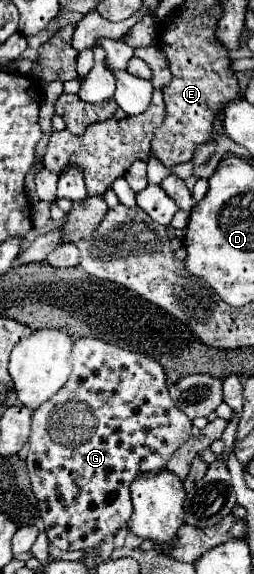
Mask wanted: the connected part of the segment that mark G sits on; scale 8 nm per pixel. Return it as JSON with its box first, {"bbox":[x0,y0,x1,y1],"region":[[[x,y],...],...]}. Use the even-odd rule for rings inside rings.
{"bbox":[27,337,191,551],"region":[[[93,337],[77,339],[77,343],[73,347],[73,371],[71,371],[67,383],[57,391],[57,395],[53,395],[49,401],[45,401],[41,407],[35,409],[33,423],[31,423],[31,435],[29,435],[29,443],[31,445],[29,445],[29,455],[27,455],[27,467],[29,467],[31,485],[33,485],[35,497],[39,501],[39,511],[41,511],[41,519],[45,523],[45,533],[47,533],[49,541],[55,543],[63,551],[69,551],[69,549],[71,551],[75,551],[75,549],[91,549],[91,547],[99,547],[107,535],[113,535],[121,527],[125,527],[129,517],[131,517],[129,485],[137,479],[139,473],[149,473],[149,471],[165,469],[165,465],[171,459],[171,455],[179,449],[179,445],[183,445],[189,439],[189,431],[191,431],[191,421],[187,419],[187,415],[183,411],[173,407],[171,397],[167,393],[167,383],[165,383],[163,367],[157,361],[147,359],[147,357],[143,357],[139,353],[125,351],[125,349],[115,347],[111,343],[93,339]]]}

